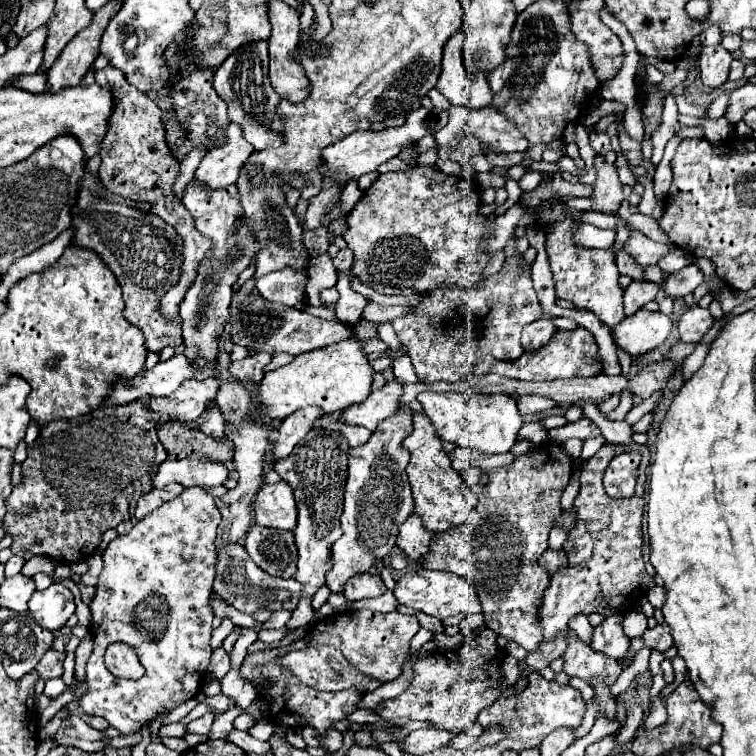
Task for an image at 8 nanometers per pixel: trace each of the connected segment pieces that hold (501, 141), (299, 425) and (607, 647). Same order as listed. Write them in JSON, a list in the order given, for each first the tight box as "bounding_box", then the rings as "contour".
[{"bounding_box":[464,106,528,152],"contour":[[[492,106],[472,110],[464,124],[464,132],[476,136],[482,146],[494,148],[496,152],[524,152],[528,148],[528,140],[516,124]]]},{"bounding_box":[270,406,322,464],"contour":[[[310,406],[310,408],[302,408],[294,414],[290,414],[282,426],[278,428],[278,438],[276,438],[276,444],[272,448],[272,458],[270,462],[276,464],[284,458],[288,458],[294,450],[294,446],[306,436],[306,432],[310,432],[312,424],[316,420],[320,420],[322,412],[318,412],[318,408]]]},{"bounding_box":[590,614,630,658],"contour":[[[622,614],[604,618],[592,632],[590,648],[612,658],[622,658],[630,646],[630,638],[622,630],[622,620],[624,620]]]}]

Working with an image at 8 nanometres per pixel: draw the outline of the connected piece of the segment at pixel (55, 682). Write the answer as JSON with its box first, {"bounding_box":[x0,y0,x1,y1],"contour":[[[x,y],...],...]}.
{"bounding_box":[44,678,66,698],"contour":[[[52,678],[52,680],[46,680],[46,686],[44,686],[44,694],[48,696],[48,698],[56,698],[56,696],[60,696],[62,692],[66,690],[66,686],[64,686],[64,682],[62,682],[62,678]]]}

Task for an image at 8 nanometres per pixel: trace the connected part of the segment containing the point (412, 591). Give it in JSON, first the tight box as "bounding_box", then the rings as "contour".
{"bounding_box":[394,568,482,620],"contour":[[[408,568],[406,574],[398,580],[398,584],[394,588],[394,596],[398,598],[400,604],[416,608],[428,616],[436,616],[438,620],[444,620],[454,614],[472,616],[472,614],[482,612],[480,600],[476,596],[476,592],[472,590],[472,586],[464,578],[454,576],[452,572],[446,574],[446,572],[426,570],[426,568]]]}

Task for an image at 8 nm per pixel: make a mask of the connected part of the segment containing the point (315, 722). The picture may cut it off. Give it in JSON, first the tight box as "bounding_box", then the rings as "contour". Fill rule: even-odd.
{"bounding_box":[240,652,364,736],"contour":[[[270,652],[264,654],[248,654],[242,662],[240,668],[240,676],[244,680],[248,680],[250,684],[262,682],[262,678],[272,680],[272,688],[268,694],[262,694],[262,698],[268,702],[270,706],[270,716],[276,716],[278,722],[286,724],[288,728],[304,728],[304,726],[314,726],[318,730],[318,736],[322,736],[324,732],[328,732],[332,728],[334,722],[346,718],[348,714],[352,714],[356,710],[356,704],[360,702],[360,698],[364,696],[362,692],[358,692],[356,688],[350,690],[342,690],[342,692],[318,692],[314,688],[304,686],[286,666],[280,666],[278,662],[270,660]],[[258,664],[258,674],[254,676],[254,666]]]}

